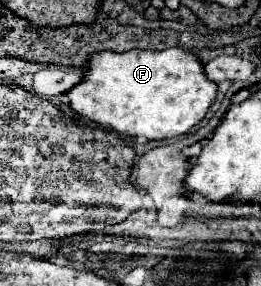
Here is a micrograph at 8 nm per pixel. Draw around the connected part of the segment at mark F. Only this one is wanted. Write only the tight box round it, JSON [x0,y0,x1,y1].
[67,47,217,141]

